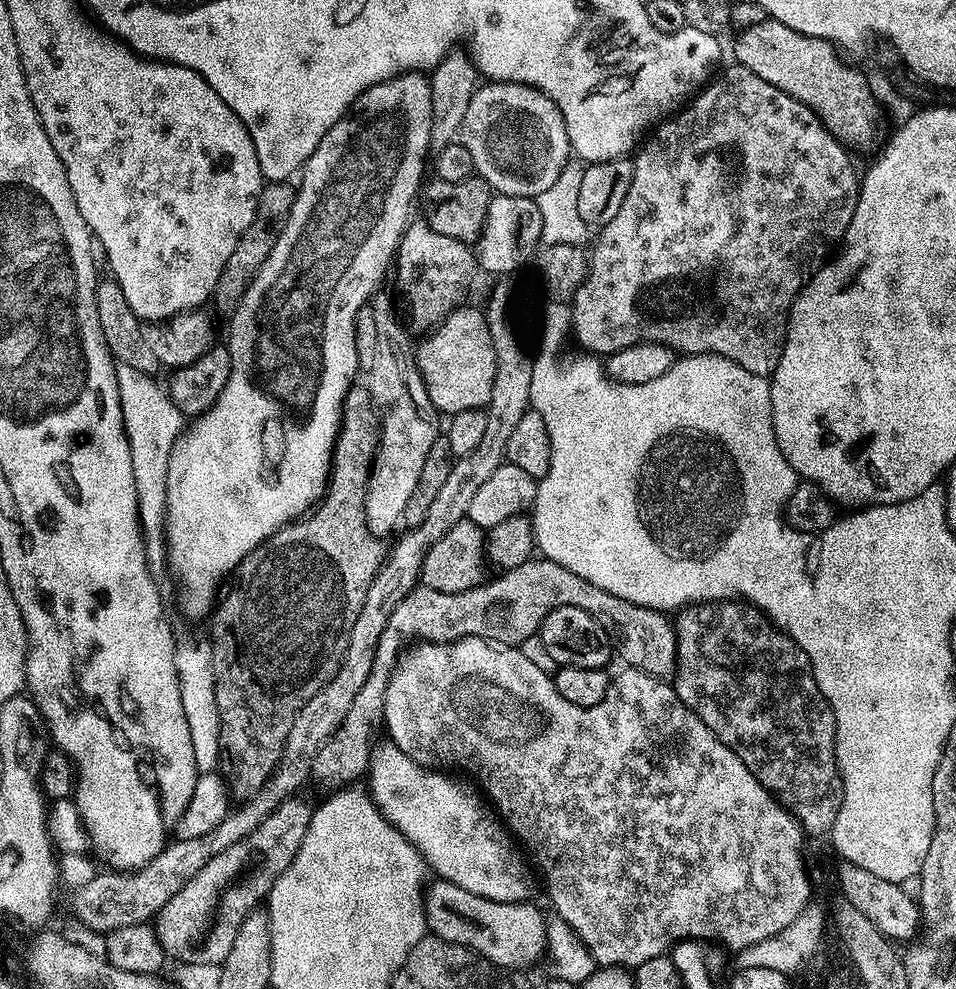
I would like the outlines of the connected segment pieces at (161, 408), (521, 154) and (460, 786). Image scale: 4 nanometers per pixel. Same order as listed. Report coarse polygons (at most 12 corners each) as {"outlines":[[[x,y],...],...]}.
{"outlines":[[[116,360],[148,564],[166,564],[170,450],[186,417],[155,375]],[[484,82],[458,140],[493,193],[533,198],[573,151],[539,87]],[[391,742],[376,809],[439,879],[531,901],[525,853],[467,779]]]}

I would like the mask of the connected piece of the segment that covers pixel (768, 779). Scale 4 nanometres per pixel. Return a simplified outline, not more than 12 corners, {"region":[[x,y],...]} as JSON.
{"region":[[759,608],[679,609],[678,698],[809,837],[844,783],[810,658]]}

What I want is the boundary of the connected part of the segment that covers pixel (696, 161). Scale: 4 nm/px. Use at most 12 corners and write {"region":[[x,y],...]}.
{"region":[[731,67],[639,145],[570,336],[771,377],[849,149]]}

